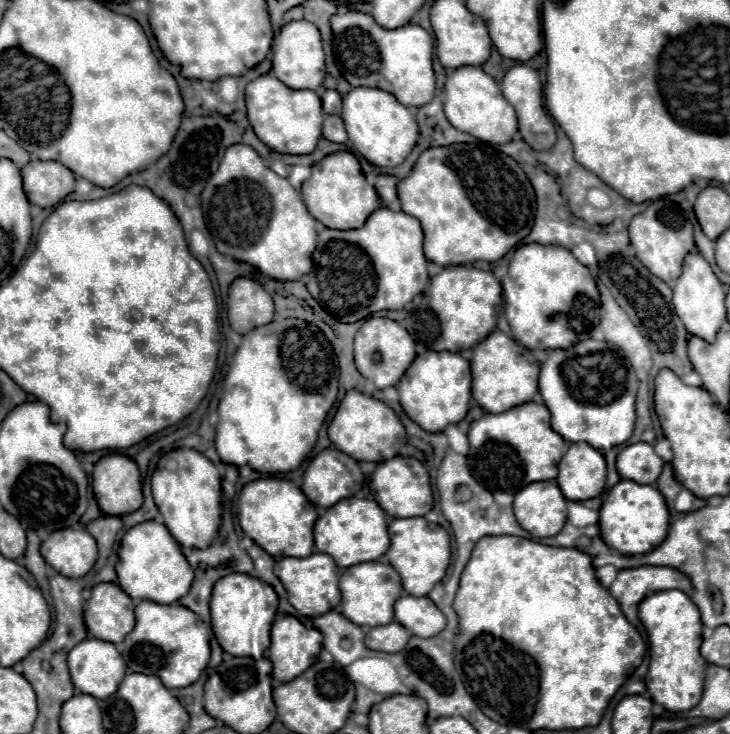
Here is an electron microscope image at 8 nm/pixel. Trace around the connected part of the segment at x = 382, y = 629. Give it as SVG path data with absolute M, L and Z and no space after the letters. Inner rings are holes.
M390 622L386 626L376 626L366 634L366 646L370 650L380 652L400 652L410 640L410 632L406 628L400 628L400 624Z

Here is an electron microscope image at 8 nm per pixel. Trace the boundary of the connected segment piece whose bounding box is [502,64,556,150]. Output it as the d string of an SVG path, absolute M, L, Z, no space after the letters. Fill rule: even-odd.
M516 64L508 70L508 74L502 80L502 94L504 98L514 106L518 114L518 128L522 138L534 148L534 150L550 150L556 142L556 128L552 118L542 106L542 84L538 78L538 72L526 64Z

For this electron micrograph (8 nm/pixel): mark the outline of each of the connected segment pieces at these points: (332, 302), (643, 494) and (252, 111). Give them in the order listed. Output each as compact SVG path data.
M378 208L376 212L372 212L366 224L356 230L340 232L324 228L318 234L318 246L312 260L314 270L310 272L308 290L312 298L316 298L322 308L328 310L328 314L332 314L340 322L358 322L378 310L402 310L428 284L428 260L422 252L420 222L414 216L408 216L404 212L392 212L388 208Z
M620 480L606 496L600 508L602 540L620 554L644 554L656 548L670 526L670 512L664 496L654 486L642 486L632 480Z
M264 74L252 80L246 86L246 106L248 106L248 120L256 132L256 136L268 144L272 150L282 154L310 154L314 152L320 136L322 136L322 100L312 90L292 90L276 76Z

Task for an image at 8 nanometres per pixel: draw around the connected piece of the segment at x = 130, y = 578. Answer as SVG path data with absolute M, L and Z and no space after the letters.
M148 520L132 526L120 544L118 564L116 564L120 588L134 600L152 600L158 604L178 602L188 594L194 580L194 570L184 558L180 544L172 538L168 528L156 520Z

